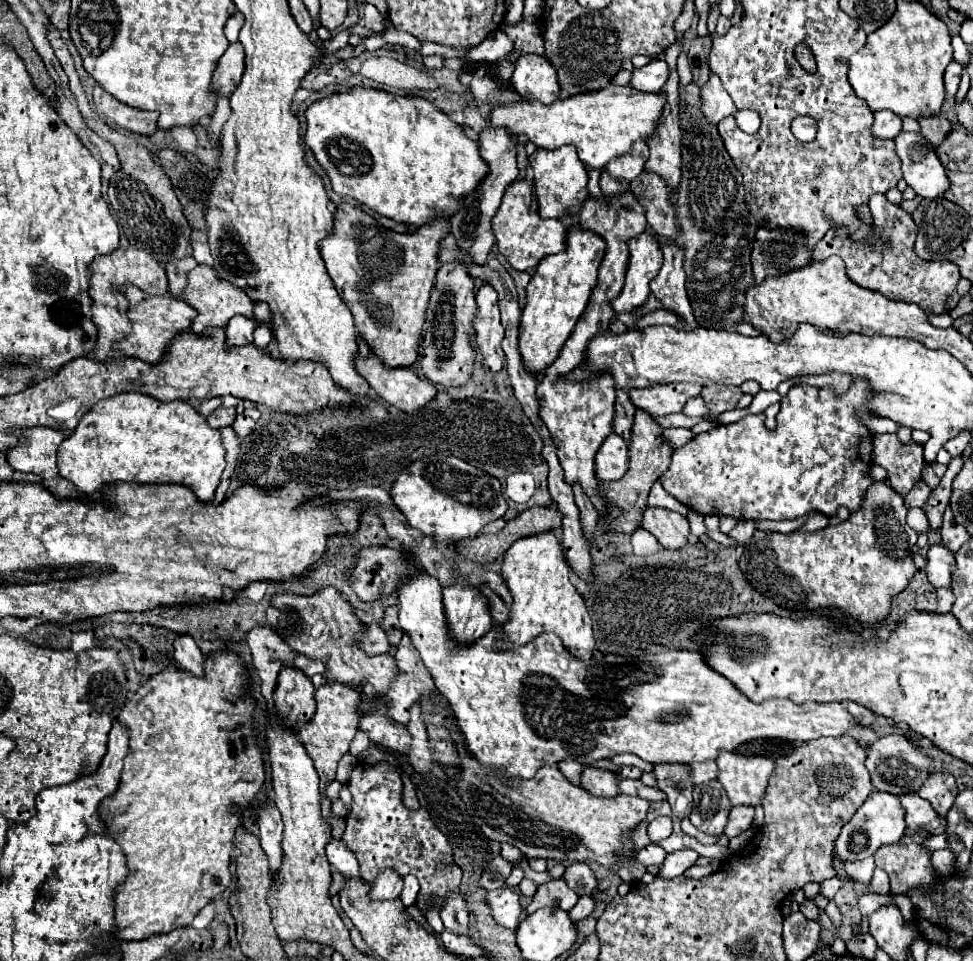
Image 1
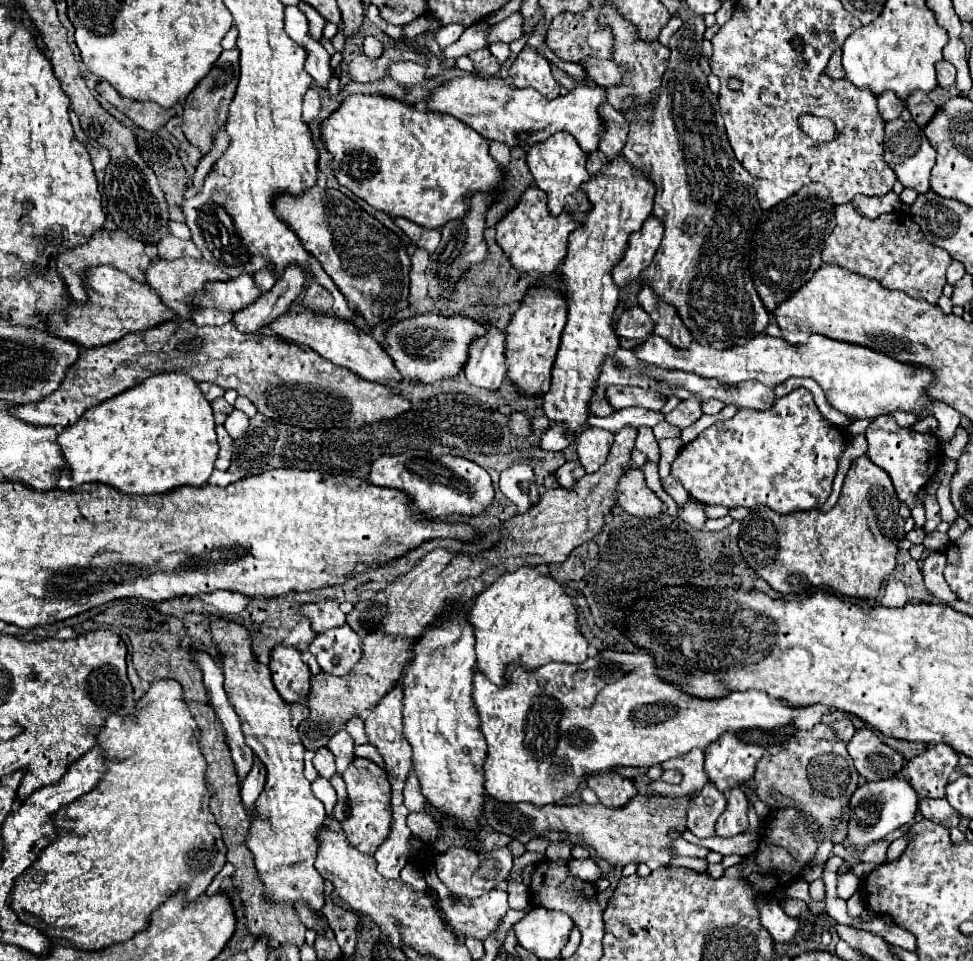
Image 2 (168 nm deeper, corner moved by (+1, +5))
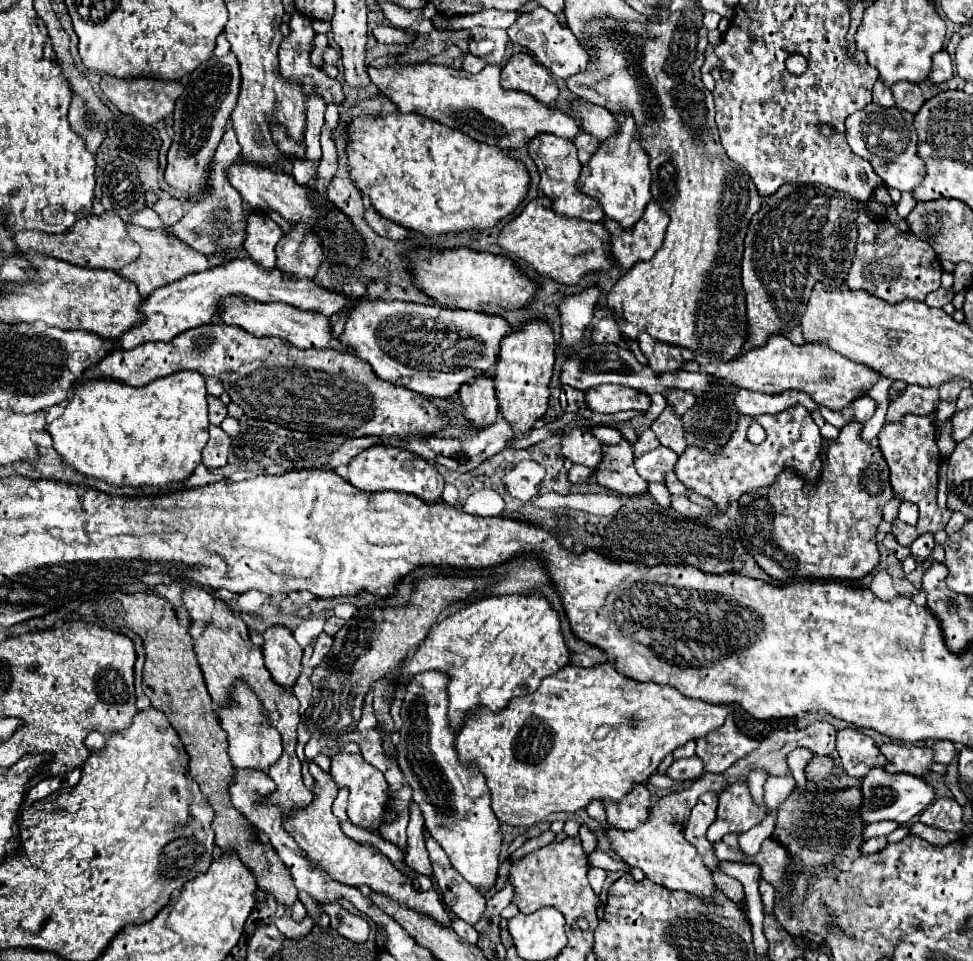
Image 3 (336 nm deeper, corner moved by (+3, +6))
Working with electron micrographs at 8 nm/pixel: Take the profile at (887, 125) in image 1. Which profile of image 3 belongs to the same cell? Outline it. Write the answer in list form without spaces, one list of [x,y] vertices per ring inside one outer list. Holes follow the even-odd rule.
[[[878,79],[876,83],[874,83],[874,91],[872,91],[872,101],[876,103],[876,105],[880,105],[880,107],[884,107],[884,109],[888,109],[888,107],[894,107],[894,97],[892,97],[892,93],[890,93],[890,89]]]

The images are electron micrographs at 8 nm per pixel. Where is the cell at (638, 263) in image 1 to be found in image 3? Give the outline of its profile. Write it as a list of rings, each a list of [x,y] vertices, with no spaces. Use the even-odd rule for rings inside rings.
[[[656,199],[650,201],[640,221],[630,229],[622,229],[616,221],[604,221],[612,233],[612,255],[616,263],[622,269],[630,269],[634,263],[650,259],[662,247],[668,221],[670,217],[660,209]]]

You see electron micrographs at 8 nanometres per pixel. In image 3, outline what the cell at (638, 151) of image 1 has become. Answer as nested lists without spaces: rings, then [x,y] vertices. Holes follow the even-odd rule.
[[[584,99],[570,101],[570,113],[580,121],[582,129],[594,135],[598,141],[604,141],[608,135],[616,133],[618,129],[614,115],[608,109],[594,105],[590,101],[584,101]]]

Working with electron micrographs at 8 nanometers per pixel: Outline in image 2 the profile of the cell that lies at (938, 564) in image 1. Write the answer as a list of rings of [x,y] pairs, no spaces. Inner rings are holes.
[[[932,552],[924,562],[922,562],[922,576],[926,588],[944,604],[956,600],[954,592],[950,590],[948,582],[944,580],[944,566],[946,566],[946,556],[944,552]]]

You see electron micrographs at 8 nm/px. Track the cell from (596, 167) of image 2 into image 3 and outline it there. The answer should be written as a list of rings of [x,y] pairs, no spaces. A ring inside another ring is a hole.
[[[580,131],[576,135],[576,139],[574,139],[574,145],[578,147],[578,159],[580,159],[580,163],[584,165],[588,161],[588,157],[592,157],[592,153],[596,153],[600,141],[596,137],[592,137],[590,133]]]

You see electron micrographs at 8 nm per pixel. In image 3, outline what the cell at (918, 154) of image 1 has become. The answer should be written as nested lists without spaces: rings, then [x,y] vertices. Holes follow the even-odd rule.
[[[870,103],[864,109],[852,113],[846,119],[846,141],[856,155],[870,161],[870,165],[876,169],[876,175],[884,181],[886,187],[912,191],[924,177],[924,161],[916,155],[916,129],[912,123],[902,119],[898,107],[882,109],[880,105]]]

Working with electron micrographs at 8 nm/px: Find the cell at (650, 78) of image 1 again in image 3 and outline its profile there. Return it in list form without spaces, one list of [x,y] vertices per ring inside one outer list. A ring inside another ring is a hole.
[[[544,7],[532,11],[532,13],[520,15],[510,25],[510,29],[506,29],[506,33],[508,33],[512,43],[526,47],[546,69],[550,69],[550,73],[554,77],[566,79],[566,77],[570,77],[574,73],[580,73],[588,65],[588,55],[582,49],[580,41],[574,37],[574,33],[568,29],[568,25],[560,23],[558,17],[554,13],[550,13],[548,9],[544,9]]]

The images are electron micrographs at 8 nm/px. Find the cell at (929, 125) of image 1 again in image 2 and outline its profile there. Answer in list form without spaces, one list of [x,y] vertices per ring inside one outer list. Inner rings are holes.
[[[922,92],[910,94],[910,98],[906,98],[906,108],[910,110],[910,114],[918,126],[926,126],[938,112],[936,104]]]

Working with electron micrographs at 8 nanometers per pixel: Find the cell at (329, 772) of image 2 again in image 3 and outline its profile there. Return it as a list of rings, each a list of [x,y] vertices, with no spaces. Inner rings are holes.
[[[310,761],[310,775],[314,777],[314,799],[310,805],[302,807],[302,809],[292,809],[290,813],[286,813],[282,817],[282,829],[312,857],[312,861],[316,861],[324,871],[328,871],[336,881],[342,881],[346,885],[358,887],[358,885],[368,885],[372,891],[384,893],[400,903],[406,903],[408,907],[416,909],[416,911],[424,911],[430,913],[440,925],[450,927],[450,915],[444,911],[440,897],[436,891],[420,891],[416,893],[412,889],[412,881],[402,875],[386,855],[382,855],[380,851],[376,851],[372,845],[360,845],[354,839],[350,839],[348,835],[342,833],[338,819],[332,813],[332,801],[338,793],[336,783],[332,781],[330,773],[322,771],[318,765],[314,765]]]

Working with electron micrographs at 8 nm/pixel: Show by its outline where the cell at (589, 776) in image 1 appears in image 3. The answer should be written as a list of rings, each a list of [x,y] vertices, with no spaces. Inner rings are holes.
[[[636,785],[636,789],[632,789],[632,793],[624,797],[624,801],[620,801],[620,805],[604,803],[608,813],[606,825],[612,829],[624,829],[624,831],[632,831],[640,827],[648,819],[648,813],[652,807],[650,799],[652,799],[650,791],[644,785]]]

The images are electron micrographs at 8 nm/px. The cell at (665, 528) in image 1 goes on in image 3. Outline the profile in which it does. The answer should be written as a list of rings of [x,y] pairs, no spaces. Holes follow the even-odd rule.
[[[628,441],[602,445],[602,461],[596,467],[596,481],[622,495],[646,493],[648,483],[634,469],[634,455]]]

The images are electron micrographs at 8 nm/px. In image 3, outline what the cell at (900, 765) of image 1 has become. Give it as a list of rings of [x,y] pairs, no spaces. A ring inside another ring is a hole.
[[[856,729],[838,731],[836,749],[842,759],[842,767],[850,777],[866,777],[874,767],[884,767],[884,755],[878,745],[864,733]]]

